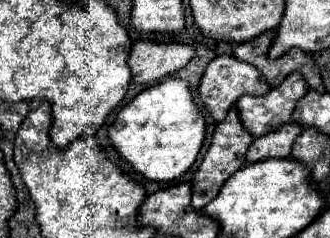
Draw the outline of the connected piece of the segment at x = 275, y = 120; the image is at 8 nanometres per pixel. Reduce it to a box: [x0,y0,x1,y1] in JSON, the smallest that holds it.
[237,73,307,137]

